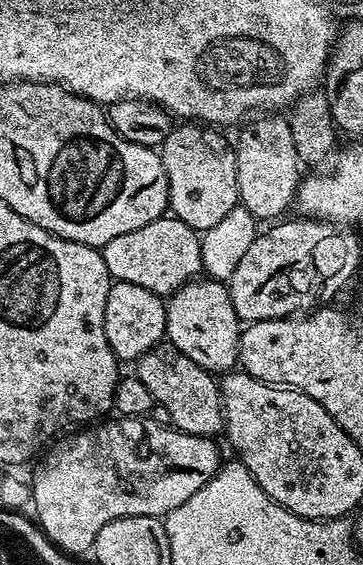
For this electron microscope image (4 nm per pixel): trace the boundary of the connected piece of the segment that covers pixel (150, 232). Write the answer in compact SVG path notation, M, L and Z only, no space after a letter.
M162 217L143 225L131 233L115 237L100 248L103 261L109 270L110 280L139 285L151 293L168 297L185 283L191 283L202 274L201 235L183 221Z

